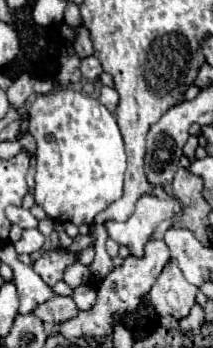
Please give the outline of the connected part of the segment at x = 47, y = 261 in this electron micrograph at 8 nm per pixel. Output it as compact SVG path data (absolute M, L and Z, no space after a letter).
M91 234L77 236L69 248L65 248L65 250L49 250L49 252L41 254L33 262L33 268L45 280L45 284L55 286L63 278L63 270L69 264L73 264L77 260L77 254L81 250L85 250L87 246L91 246L91 244L93 244L93 236Z

